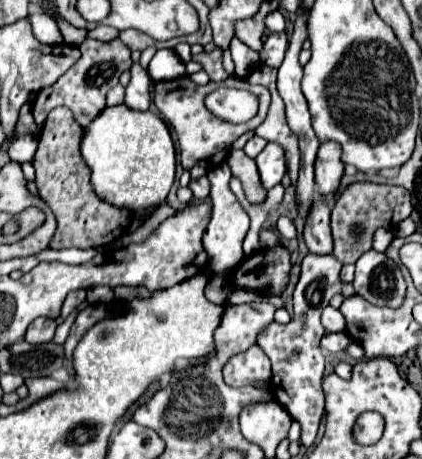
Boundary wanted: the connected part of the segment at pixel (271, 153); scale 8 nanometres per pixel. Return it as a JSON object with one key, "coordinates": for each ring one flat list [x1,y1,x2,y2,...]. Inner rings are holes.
{"coordinates":[[269,142,263,152,257,156,257,168,261,174,261,184,263,188,273,188,275,184,281,182,283,174,285,174,285,152,279,144]]}

